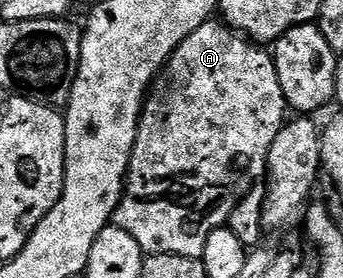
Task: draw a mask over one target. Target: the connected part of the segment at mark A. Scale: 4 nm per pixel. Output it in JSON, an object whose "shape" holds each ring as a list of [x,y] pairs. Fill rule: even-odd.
{"shape":[[[210,19],[206,23],[202,23],[202,27],[198,27],[198,31],[191,33],[172,52],[172,58],[156,74],[156,80],[152,82],[150,92],[145,100],[144,110],[140,112],[140,126],[136,132],[136,142],[128,164],[124,196],[121,197],[120,206],[117,207],[116,214],[111,219],[111,224],[126,231],[126,235],[130,235],[130,239],[134,239],[145,254],[169,253],[183,257],[203,258],[206,239],[210,235],[210,231],[227,226],[230,211],[234,211],[234,207],[240,200],[253,192],[252,184],[259,177],[261,180],[267,174],[270,147],[274,143],[274,138],[278,136],[278,131],[284,126],[286,120],[284,112],[289,112],[290,106],[284,97],[282,83],[278,83],[275,56],[269,50],[267,53],[264,49],[267,48],[253,43],[237,29],[232,29],[229,25],[224,24],[223,20]]]}

